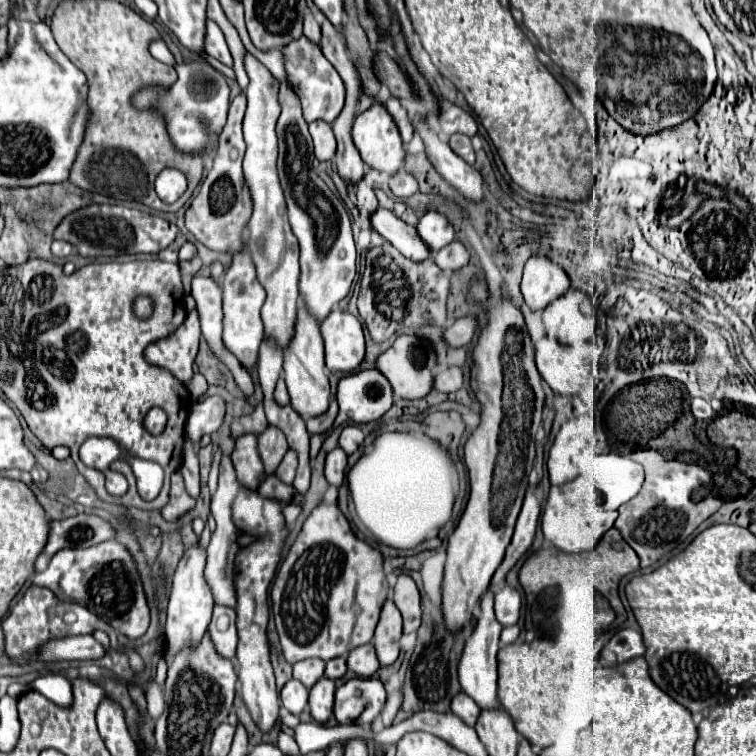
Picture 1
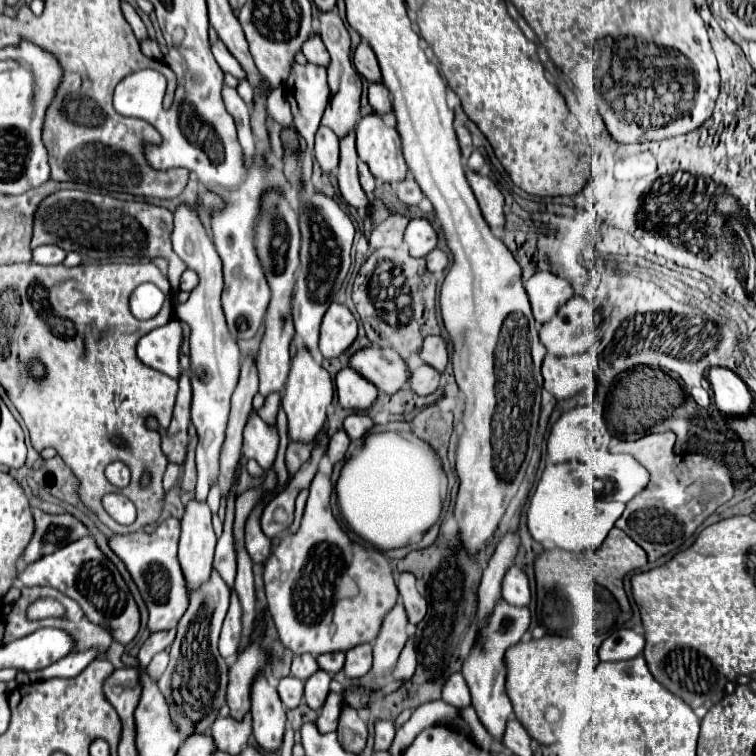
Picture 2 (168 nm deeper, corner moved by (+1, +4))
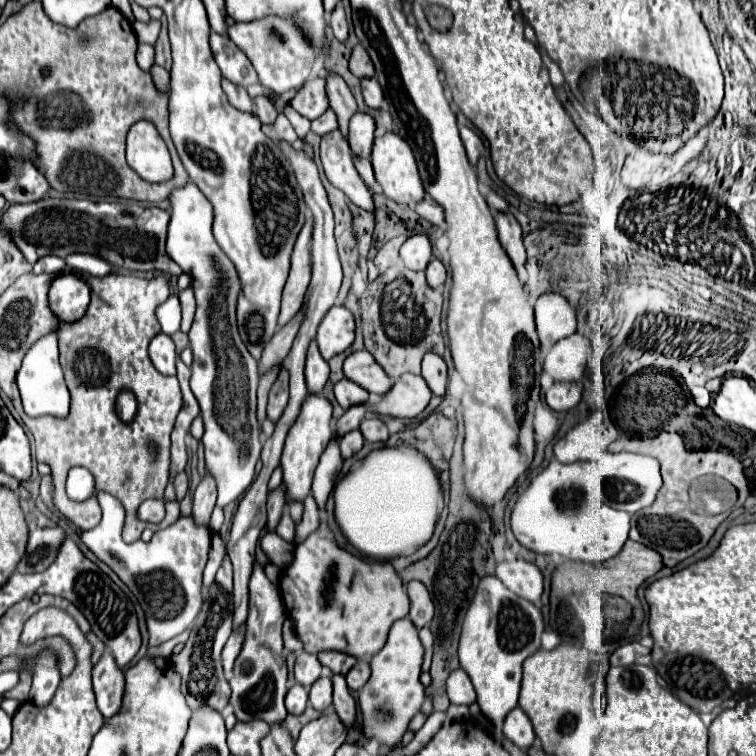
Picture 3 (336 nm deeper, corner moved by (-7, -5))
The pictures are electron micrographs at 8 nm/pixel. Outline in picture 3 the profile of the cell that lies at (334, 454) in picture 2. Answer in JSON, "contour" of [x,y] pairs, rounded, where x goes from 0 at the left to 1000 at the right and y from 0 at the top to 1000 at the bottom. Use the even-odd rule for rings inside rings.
{"contour":[[[467,569],[467,571],[459,571],[454,579],[451,579],[451,601],[454,606],[462,606],[467,603],[475,593],[478,593],[478,585],[480,585],[480,574],[475,569]]]}

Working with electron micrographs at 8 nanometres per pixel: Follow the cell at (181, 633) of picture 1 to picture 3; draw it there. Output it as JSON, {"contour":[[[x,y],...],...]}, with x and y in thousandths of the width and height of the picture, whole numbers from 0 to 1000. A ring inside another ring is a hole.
{"contour":[[[271,627],[258,648],[258,656],[255,656],[255,685],[261,688],[261,693],[276,693],[276,683],[284,672],[284,659],[287,659],[287,651],[284,651],[287,640],[282,635],[282,630]]]}

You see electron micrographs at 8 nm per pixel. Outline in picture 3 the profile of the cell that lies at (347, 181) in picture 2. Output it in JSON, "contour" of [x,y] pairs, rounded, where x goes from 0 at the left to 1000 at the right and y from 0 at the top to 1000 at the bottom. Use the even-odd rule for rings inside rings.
{"contour":[[[470,148],[462,161],[462,193],[467,204],[478,209],[491,206],[493,175],[496,175],[496,159],[483,148]]]}

